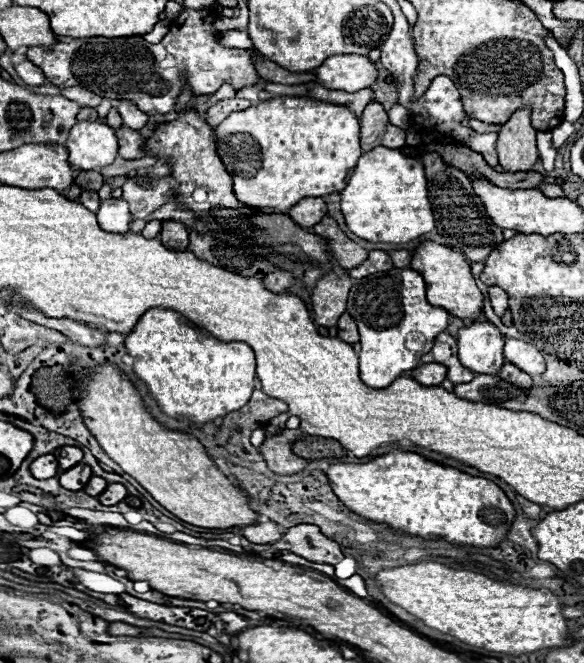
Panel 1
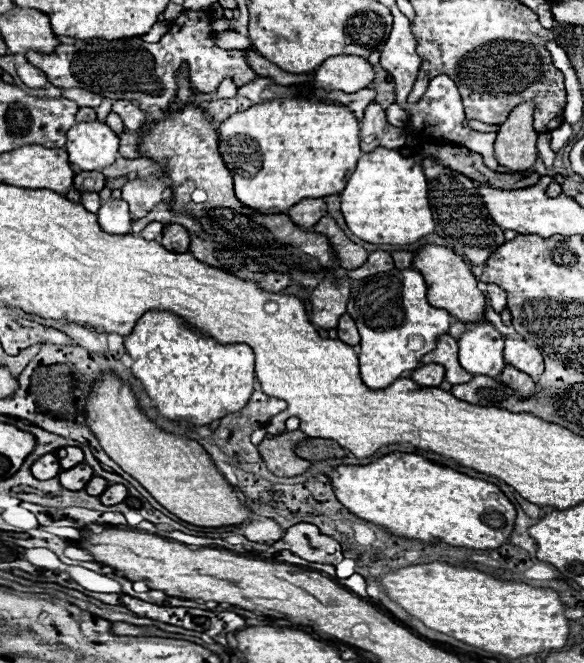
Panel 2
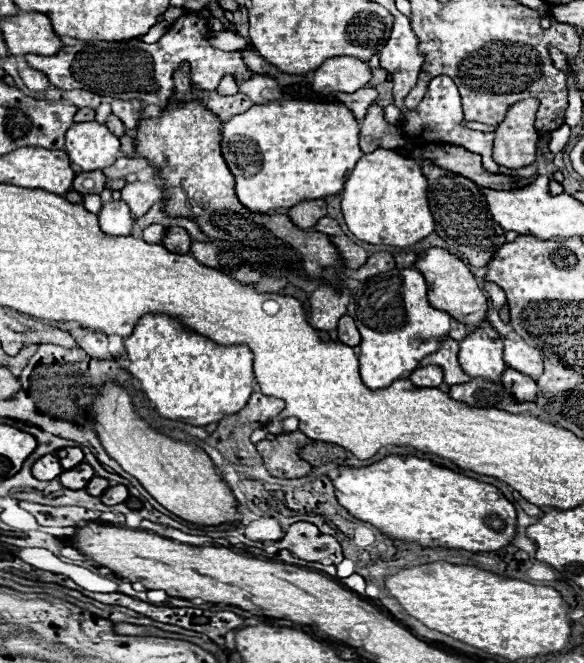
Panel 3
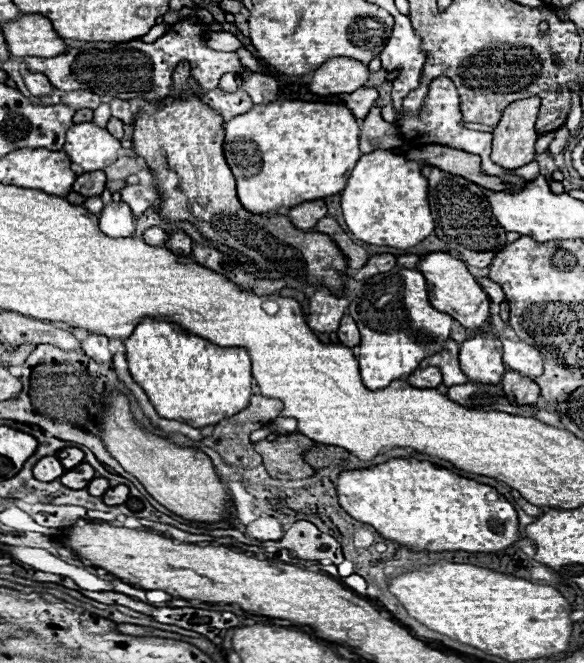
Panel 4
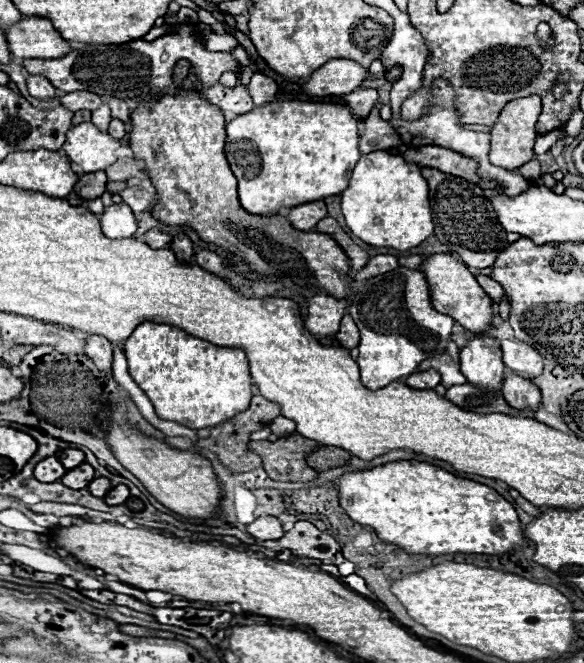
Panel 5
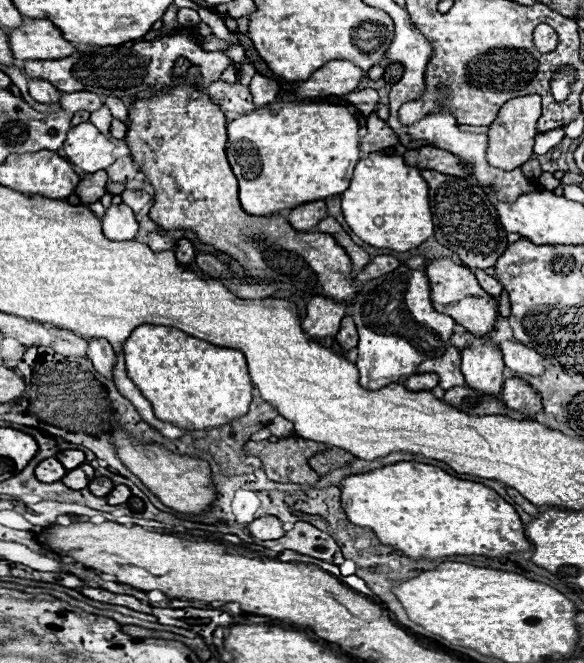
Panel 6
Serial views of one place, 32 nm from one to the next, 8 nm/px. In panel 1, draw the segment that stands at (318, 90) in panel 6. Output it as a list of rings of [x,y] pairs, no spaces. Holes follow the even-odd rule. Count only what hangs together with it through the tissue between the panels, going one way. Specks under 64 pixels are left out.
[[[340,54],[324,60],[324,64],[316,68],[316,76],[316,82],[328,90],[358,92],[378,80],[378,70],[368,56]]]

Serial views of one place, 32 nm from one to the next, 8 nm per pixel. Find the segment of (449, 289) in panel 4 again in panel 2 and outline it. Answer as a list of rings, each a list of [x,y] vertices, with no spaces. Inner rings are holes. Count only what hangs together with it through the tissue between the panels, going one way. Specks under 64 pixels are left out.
[[[426,244],[422,246],[412,262],[412,268],[418,270],[428,286],[428,302],[436,308],[448,310],[454,318],[462,322],[480,322],[484,318],[484,304],[486,298],[476,286],[476,278],[470,272],[470,266],[464,262],[464,258],[444,246],[438,244]]]

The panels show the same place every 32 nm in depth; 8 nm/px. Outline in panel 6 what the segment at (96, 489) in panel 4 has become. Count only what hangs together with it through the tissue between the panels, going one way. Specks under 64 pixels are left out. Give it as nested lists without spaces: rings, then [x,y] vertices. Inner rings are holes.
[[[94,478],[90,484],[88,484],[88,488],[90,488],[90,492],[94,494],[94,496],[106,496],[114,486],[112,486],[112,480],[110,478]]]

